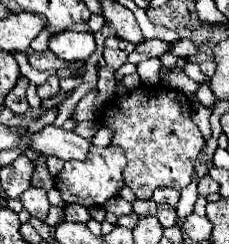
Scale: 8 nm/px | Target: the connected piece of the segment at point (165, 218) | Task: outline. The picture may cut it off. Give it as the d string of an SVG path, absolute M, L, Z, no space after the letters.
M158 205L158 221L162 227L172 227L176 223L176 209L174 207L164 207L164 205Z

